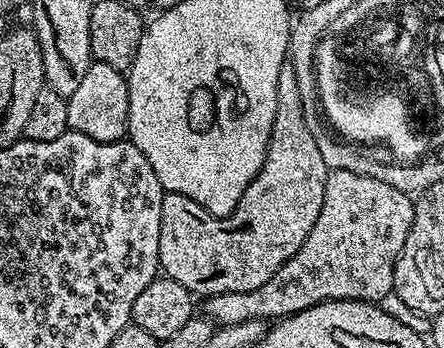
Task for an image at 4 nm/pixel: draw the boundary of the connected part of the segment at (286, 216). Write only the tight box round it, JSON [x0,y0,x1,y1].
[158,65,330,296]

